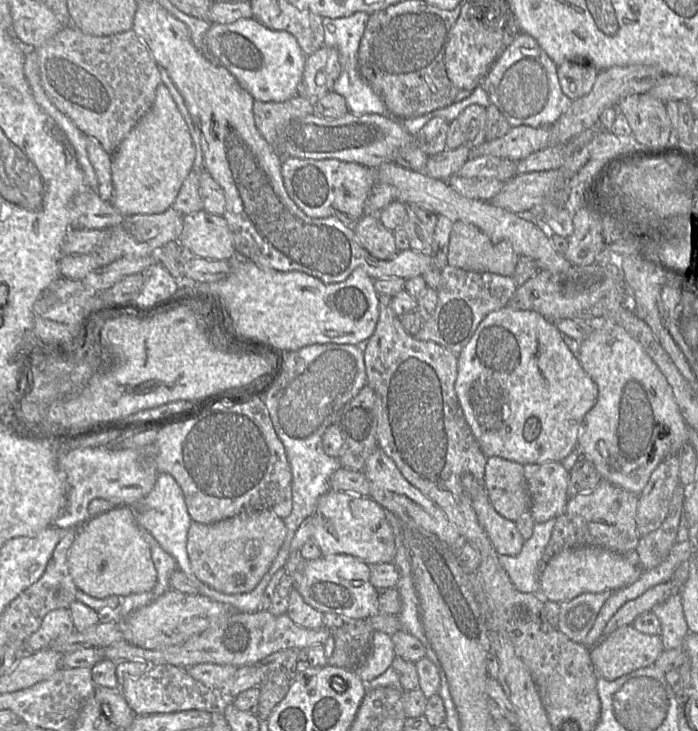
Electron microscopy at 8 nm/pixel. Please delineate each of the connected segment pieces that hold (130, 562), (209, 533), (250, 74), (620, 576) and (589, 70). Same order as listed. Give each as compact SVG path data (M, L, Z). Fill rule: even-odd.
M128 506L113 508L79 525L67 555L70 574L77 589L94 598L118 597L151 591L157 573L134 511Z
M269 510L244 511L211 524L192 521L187 554L197 578L226 594L252 591L269 570L286 536L282 518Z
M240 18L229 24L211 24L205 35L210 53L254 98L262 102L284 102L298 94L306 55L286 31L267 28L255 18Z
M595 546L566 549L552 557L540 575L540 596L557 603L572 600L584 593L619 590L633 584L642 569L631 565L624 555Z
M582 57L566 60L557 66L561 89L572 101L591 91L598 72L591 59Z

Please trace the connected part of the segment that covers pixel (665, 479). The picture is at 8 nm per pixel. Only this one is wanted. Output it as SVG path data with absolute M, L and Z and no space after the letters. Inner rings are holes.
M678 453L663 460L651 474L639 495L636 524L639 537L657 530L665 520L670 501L679 480Z

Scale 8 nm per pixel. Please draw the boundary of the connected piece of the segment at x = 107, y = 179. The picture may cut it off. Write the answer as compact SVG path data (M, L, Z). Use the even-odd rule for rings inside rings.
M86 136L86 149L89 160L98 178L97 192L101 199L110 202L113 193L111 177L111 156L93 137Z

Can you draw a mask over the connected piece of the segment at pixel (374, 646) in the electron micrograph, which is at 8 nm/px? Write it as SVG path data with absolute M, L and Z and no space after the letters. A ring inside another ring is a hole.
M374 632L366 660L356 673L367 684L391 666L394 656L391 636L384 632Z

